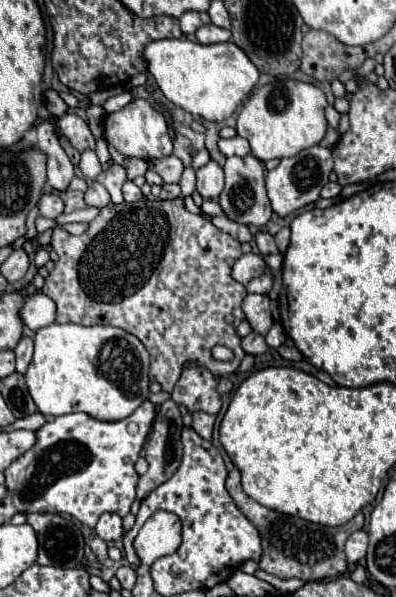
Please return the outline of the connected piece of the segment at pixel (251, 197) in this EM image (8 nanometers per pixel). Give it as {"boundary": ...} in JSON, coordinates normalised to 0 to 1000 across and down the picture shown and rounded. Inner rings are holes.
{"boundary":[[[636,258],[626,261],[581,261],[571,265],[566,275],[566,291],[571,291],[571,312],[556,325],[556,345],[566,348],[571,362],[591,372],[621,375],[621,379],[667,379],[682,362],[687,362],[687,345],[682,335],[672,328],[672,315],[667,315],[667,295],[641,298],[641,288],[667,288],[667,278],[652,265],[641,265]]]}

